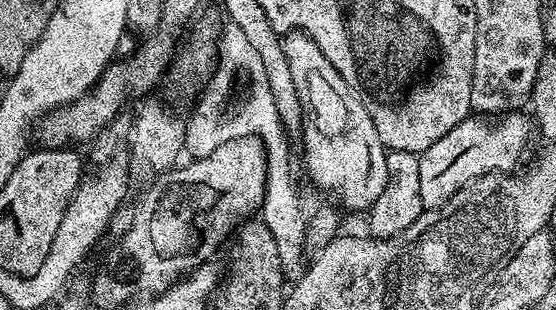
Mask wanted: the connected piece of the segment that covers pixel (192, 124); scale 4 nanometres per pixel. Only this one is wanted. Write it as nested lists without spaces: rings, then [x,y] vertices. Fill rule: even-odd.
[[[235,25],[225,26],[222,38],[218,44],[218,62],[211,79],[203,88],[204,96],[196,107],[196,112],[184,123],[183,150],[189,151],[192,159],[210,157],[214,149],[231,139],[238,139],[243,135],[253,135],[264,143],[268,151],[268,184],[264,194],[262,218],[270,229],[274,241],[278,245],[278,257],[285,269],[292,269],[305,250],[306,213],[300,208],[300,191],[296,188],[296,175],[292,172],[292,151],[288,148],[289,136],[284,130],[282,121],[278,117],[278,105],[274,101],[274,93],[268,88],[264,79],[264,69],[254,45],[246,39],[246,33]],[[245,71],[253,79],[252,92],[248,95],[248,104],[237,113],[233,119],[223,119],[220,116],[220,95],[228,95],[236,83],[236,75]]]

